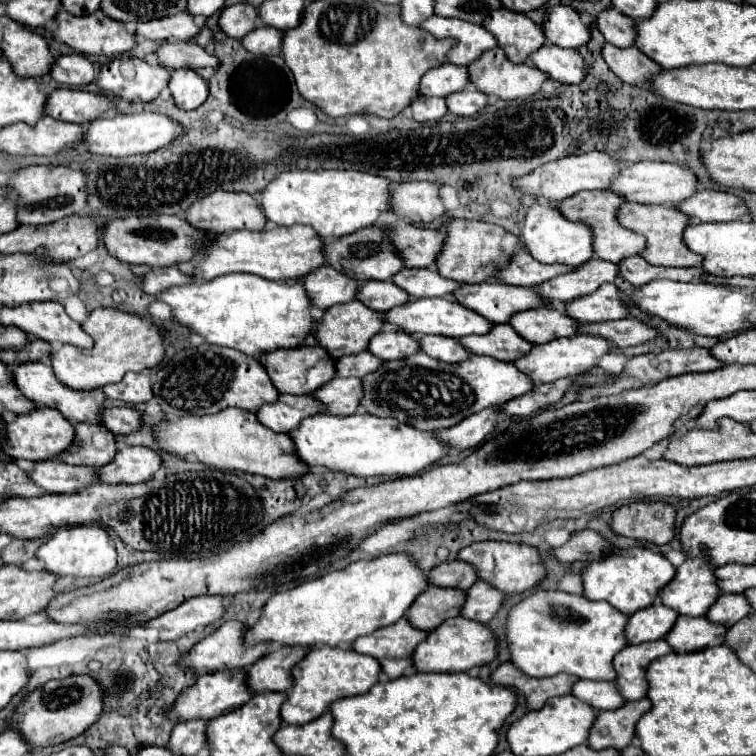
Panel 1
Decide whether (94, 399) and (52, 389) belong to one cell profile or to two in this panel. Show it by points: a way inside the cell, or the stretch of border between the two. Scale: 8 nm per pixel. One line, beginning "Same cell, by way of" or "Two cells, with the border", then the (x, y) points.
Same cell, by way of (73, 402)

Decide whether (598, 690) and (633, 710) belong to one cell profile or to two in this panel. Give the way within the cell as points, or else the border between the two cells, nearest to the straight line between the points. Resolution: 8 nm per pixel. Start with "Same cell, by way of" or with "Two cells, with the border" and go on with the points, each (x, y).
Two cells, with the border (597, 712), (603, 710), (612, 710), (621, 707), (625, 702)

